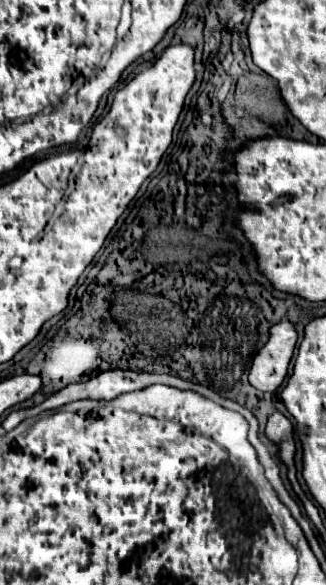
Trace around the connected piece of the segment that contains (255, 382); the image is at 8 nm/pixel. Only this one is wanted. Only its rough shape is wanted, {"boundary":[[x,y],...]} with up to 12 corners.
{"boundary":[[273,325],[253,357],[249,383],[275,393],[287,377],[297,333]]}

